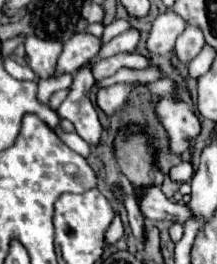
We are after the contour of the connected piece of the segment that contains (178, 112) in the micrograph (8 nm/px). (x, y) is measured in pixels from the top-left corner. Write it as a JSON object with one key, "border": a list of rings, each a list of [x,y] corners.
{"border":[[[160,79],[150,85],[150,91],[156,95],[156,115],[168,131],[172,153],[184,153],[188,151],[188,139],[200,133],[200,121],[184,101],[170,99],[174,87],[170,79]]]}

